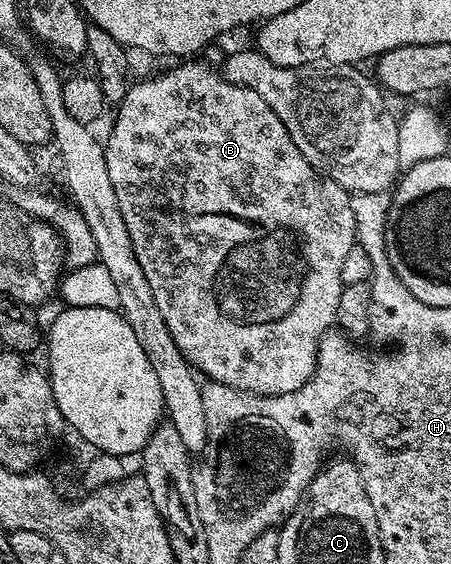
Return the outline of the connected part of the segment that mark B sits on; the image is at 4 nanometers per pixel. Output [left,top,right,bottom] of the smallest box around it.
[104,60,356,394]

